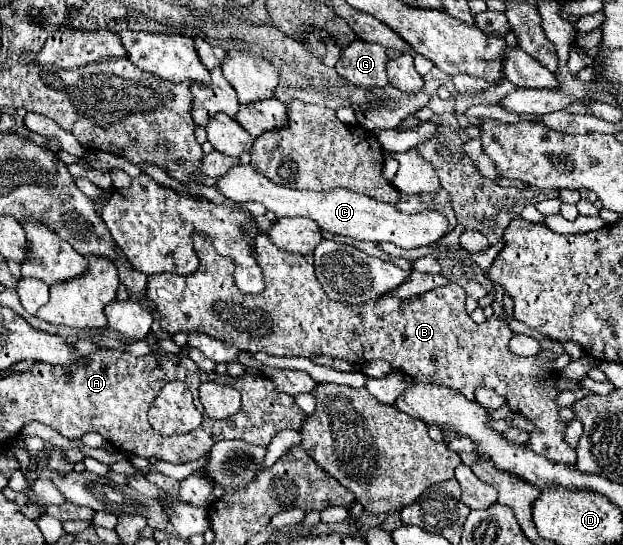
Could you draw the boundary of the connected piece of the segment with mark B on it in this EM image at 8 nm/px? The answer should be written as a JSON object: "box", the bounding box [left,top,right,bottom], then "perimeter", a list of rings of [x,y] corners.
{"box":[148,232,576,464],"perimeter":[[[198,232],[192,234],[192,240],[194,250],[200,258],[200,268],[196,274],[148,276],[148,298],[156,304],[156,312],[160,314],[160,328],[166,334],[204,332],[218,340],[230,342],[238,350],[246,350],[252,354],[264,352],[270,356],[332,356],[358,364],[386,360],[396,370],[402,370],[410,376],[420,376],[422,380],[450,386],[458,390],[466,400],[474,400],[478,388],[488,388],[500,394],[512,412],[522,414],[536,426],[538,432],[530,432],[528,444],[536,454],[556,464],[576,464],[576,450],[564,440],[564,430],[568,422],[562,422],[558,414],[558,394],[562,394],[562,390],[556,388],[556,380],[560,376],[556,374],[554,360],[558,356],[552,350],[540,350],[532,358],[512,354],[508,344],[514,332],[496,314],[490,316],[484,324],[474,324],[464,310],[466,292],[462,290],[462,286],[450,284],[408,300],[386,294],[386,298],[378,298],[378,302],[366,302],[366,306],[346,306],[344,302],[334,302],[326,298],[320,282],[314,276],[314,266],[308,264],[302,254],[286,252],[274,246],[272,240],[262,232],[256,236],[256,262],[262,268],[266,288],[260,294],[242,294],[234,282],[234,262],[214,250],[212,238]]]}

